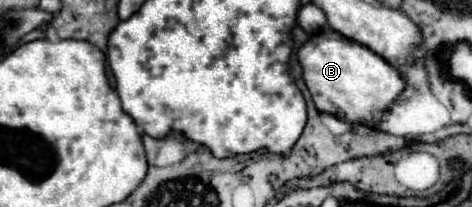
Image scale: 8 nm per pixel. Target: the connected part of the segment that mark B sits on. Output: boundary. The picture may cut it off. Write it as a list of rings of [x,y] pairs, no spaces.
[[[335,32],[315,34],[297,52],[297,58],[303,66],[303,78],[317,110],[333,114],[351,126],[375,128],[375,124],[379,124],[383,114],[405,90],[405,80],[397,68],[387,64],[373,50],[367,50],[367,46],[359,46]]]

